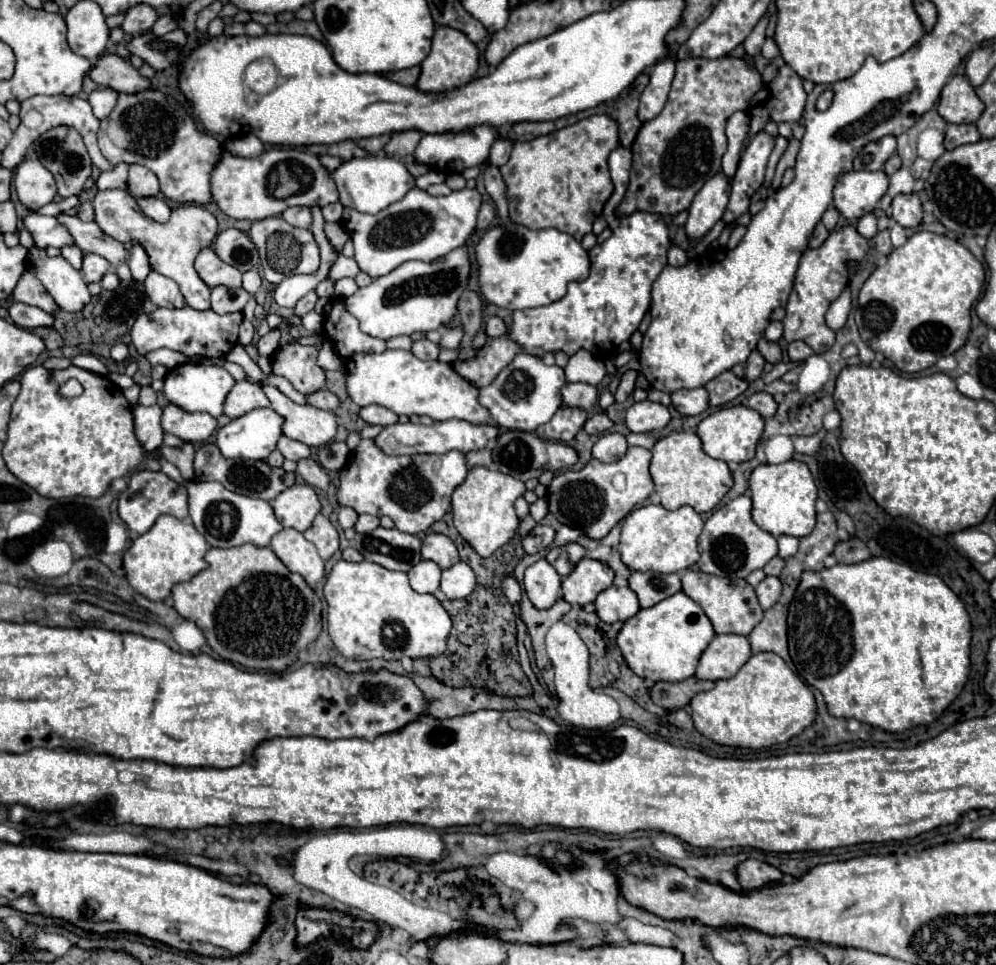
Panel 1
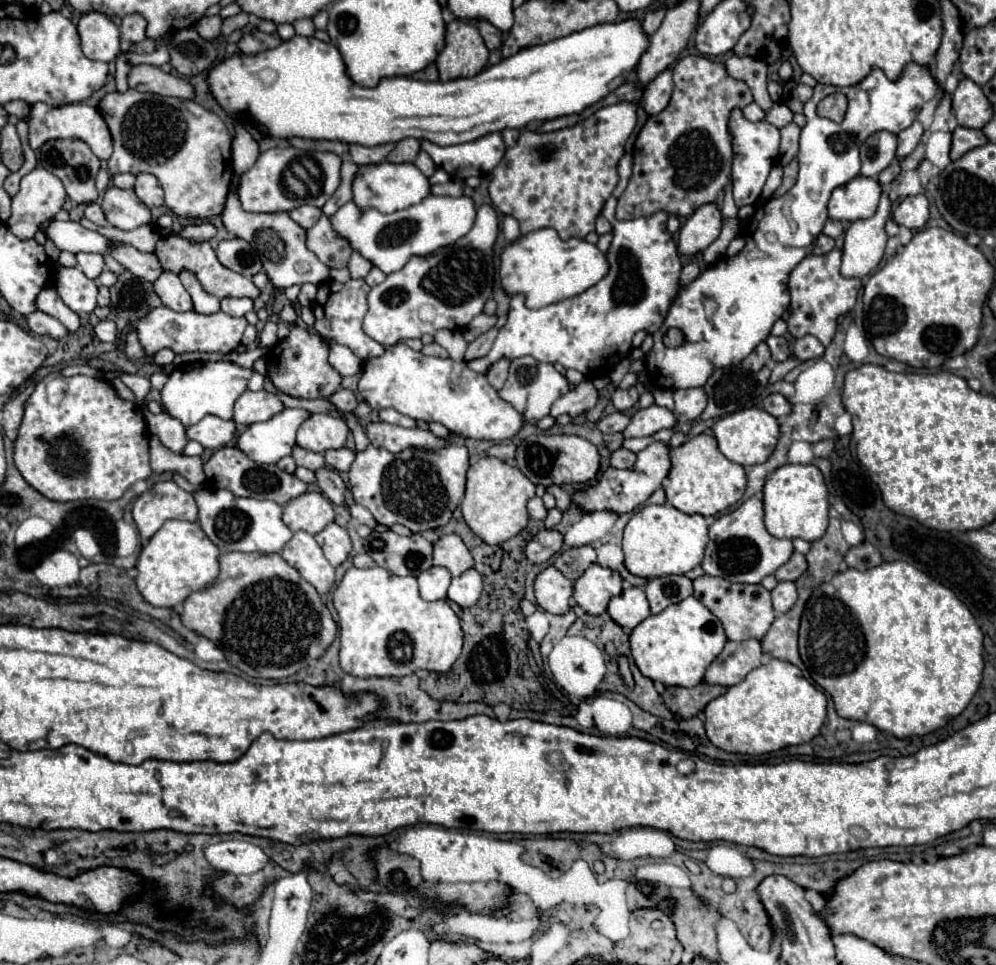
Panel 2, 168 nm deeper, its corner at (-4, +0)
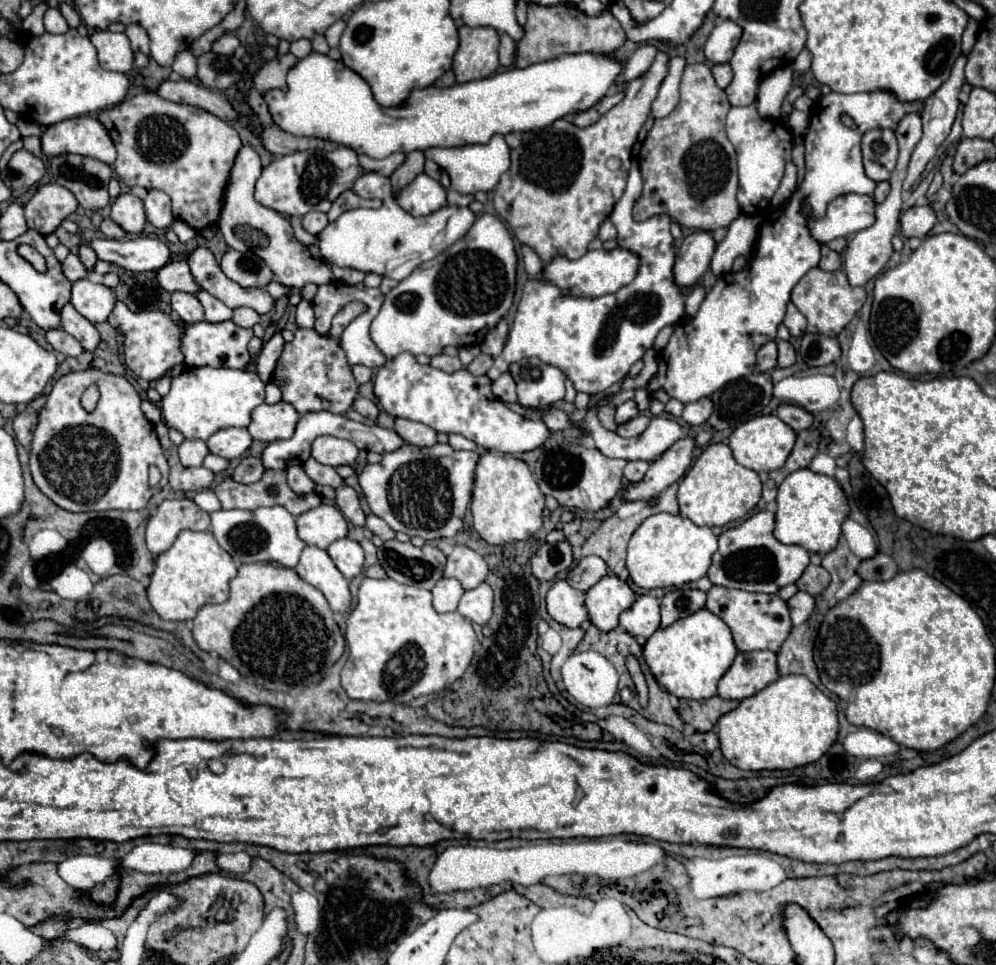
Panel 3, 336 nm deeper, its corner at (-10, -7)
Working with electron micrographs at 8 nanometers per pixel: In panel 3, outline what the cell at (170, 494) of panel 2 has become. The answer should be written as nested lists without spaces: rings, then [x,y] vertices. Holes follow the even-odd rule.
[[[165,500],[147,522],[147,548],[153,556],[171,548],[181,530],[209,530],[209,514],[193,500]]]

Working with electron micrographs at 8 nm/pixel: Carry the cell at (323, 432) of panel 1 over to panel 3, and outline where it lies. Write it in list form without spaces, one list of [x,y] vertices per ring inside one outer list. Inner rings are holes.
[[[319,436],[313,444],[311,456],[325,464],[325,466],[341,466],[341,464],[349,464],[353,466],[357,456],[359,456],[359,448],[355,444],[351,444],[351,440],[343,440],[343,438],[335,438],[335,436]]]

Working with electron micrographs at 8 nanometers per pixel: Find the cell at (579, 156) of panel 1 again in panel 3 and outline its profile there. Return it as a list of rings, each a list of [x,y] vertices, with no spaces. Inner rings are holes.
[[[659,52],[649,72],[645,72],[639,80],[633,80],[627,86],[623,102],[611,108],[595,124],[579,128],[567,118],[561,118],[547,128],[525,132],[521,146],[511,150],[511,168],[501,176],[495,188],[493,206],[499,212],[499,216],[513,228],[517,240],[533,248],[545,264],[549,264],[557,254],[569,260],[581,258],[587,252],[589,242],[597,236],[601,222],[611,214],[615,202],[621,198],[625,190],[627,172],[631,168],[631,148],[637,140],[643,120],[651,112],[651,104],[657,96],[663,76],[667,76],[667,60],[667,54]]]

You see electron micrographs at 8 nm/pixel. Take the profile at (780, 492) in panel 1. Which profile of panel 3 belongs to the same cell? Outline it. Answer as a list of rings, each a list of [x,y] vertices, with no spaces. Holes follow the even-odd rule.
[[[801,468],[791,472],[779,486],[775,538],[781,544],[797,544],[809,552],[817,552],[823,556],[837,546],[841,524],[847,516],[849,504],[839,482],[831,476],[815,474],[809,468]]]

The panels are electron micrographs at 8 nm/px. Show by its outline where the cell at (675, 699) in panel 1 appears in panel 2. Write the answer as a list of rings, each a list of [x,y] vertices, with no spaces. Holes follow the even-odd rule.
[[[699,683],[695,687],[667,687],[663,691],[663,703],[679,717],[683,719],[691,719],[695,717],[709,701],[713,701],[715,697],[723,695],[727,689],[721,685],[711,685],[711,695],[709,695],[709,685],[707,683]]]

